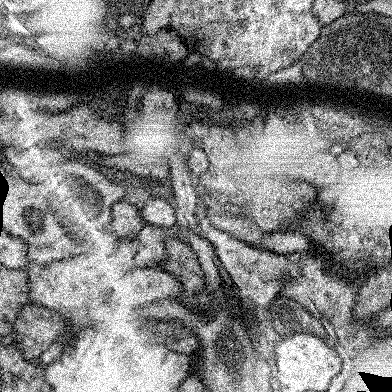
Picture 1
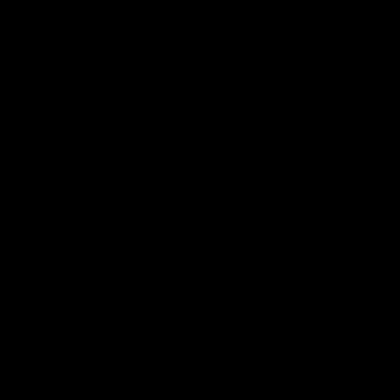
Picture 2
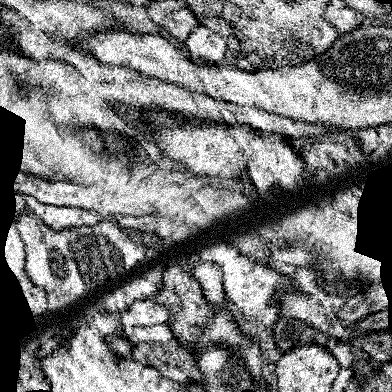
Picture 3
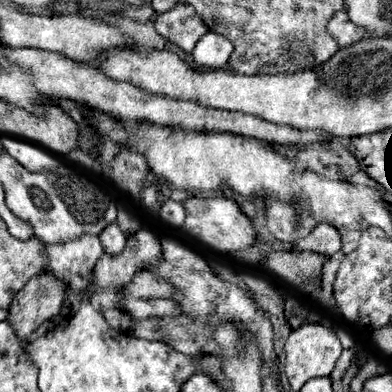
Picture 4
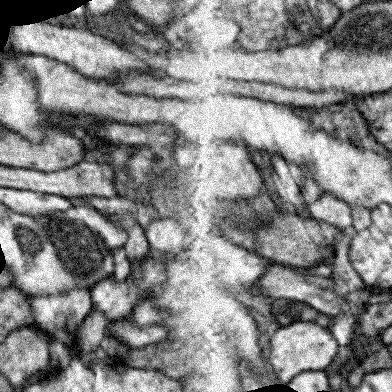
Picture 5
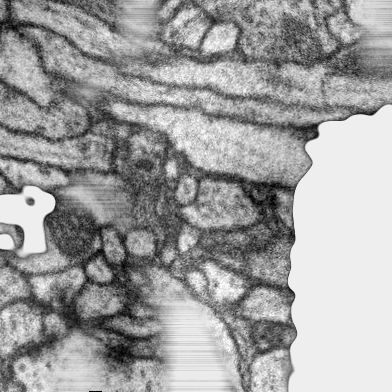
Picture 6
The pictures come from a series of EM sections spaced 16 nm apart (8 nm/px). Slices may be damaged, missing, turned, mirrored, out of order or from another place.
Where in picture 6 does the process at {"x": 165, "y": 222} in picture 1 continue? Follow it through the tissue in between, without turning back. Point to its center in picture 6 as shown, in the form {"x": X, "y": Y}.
{"x": 140, "y": 244}

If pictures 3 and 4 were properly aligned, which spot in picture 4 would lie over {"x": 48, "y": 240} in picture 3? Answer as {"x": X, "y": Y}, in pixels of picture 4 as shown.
{"x": 26, "y": 179}

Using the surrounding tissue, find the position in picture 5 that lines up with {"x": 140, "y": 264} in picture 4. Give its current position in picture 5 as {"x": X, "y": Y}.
{"x": 143, "y": 292}

